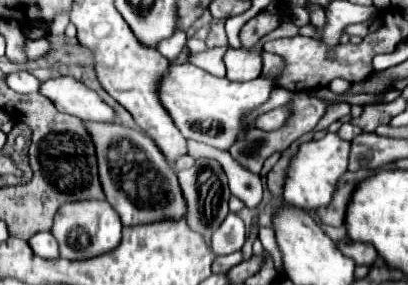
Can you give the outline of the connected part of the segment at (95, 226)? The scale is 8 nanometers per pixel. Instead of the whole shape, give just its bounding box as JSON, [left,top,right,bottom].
[52,200,122,260]

